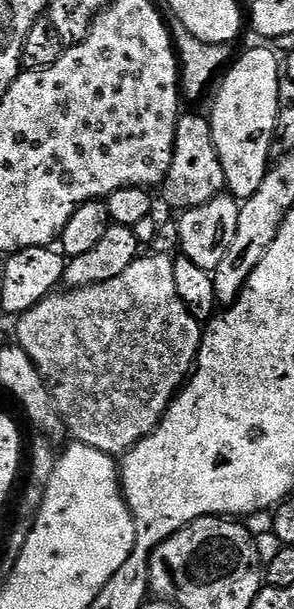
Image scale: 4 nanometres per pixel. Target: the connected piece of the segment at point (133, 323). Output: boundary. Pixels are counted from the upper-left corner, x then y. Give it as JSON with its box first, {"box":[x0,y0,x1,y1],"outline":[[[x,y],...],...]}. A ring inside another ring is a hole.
{"box":[16,253,202,457],"outline":[[[154,253],[142,254],[124,271],[119,277],[112,281],[103,281],[99,285],[87,285],[86,287],[74,287],[72,289],[61,289],[47,296],[39,305],[35,305],[29,311],[25,311],[16,320],[17,339],[16,346],[22,347],[31,357],[31,361],[39,369],[39,373],[45,379],[45,386],[49,389],[49,395],[53,398],[53,406],[61,417],[64,430],[73,434],[72,438],[83,445],[91,445],[103,453],[114,457],[120,457],[126,451],[130,451],[143,437],[147,437],[155,428],[161,424],[161,418],[169,410],[169,405],[176,397],[177,392],[185,386],[197,361],[197,354],[201,348],[202,324],[189,312],[187,305],[179,297],[179,289],[175,285],[174,256],[158,255]]]}

